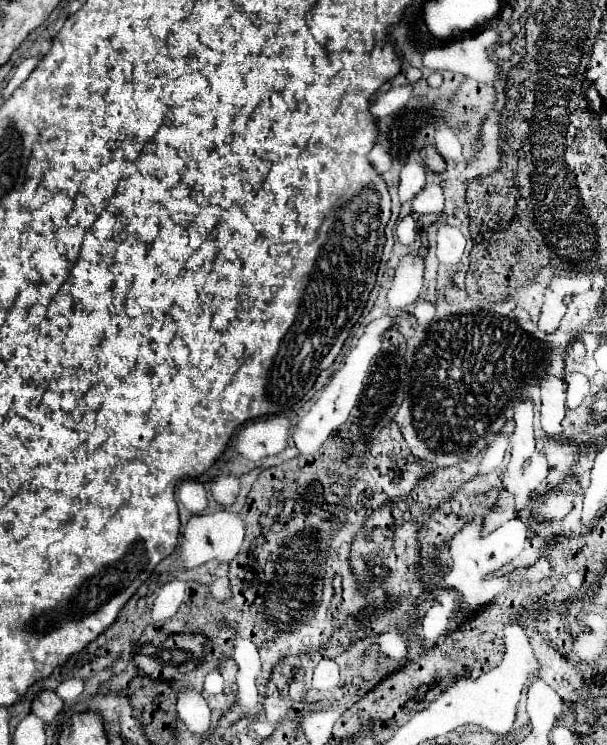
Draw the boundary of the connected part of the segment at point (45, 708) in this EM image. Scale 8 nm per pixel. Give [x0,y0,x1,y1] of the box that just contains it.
[32,692,64,724]

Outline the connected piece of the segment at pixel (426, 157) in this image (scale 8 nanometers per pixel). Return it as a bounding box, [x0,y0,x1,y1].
[420,146,446,174]

